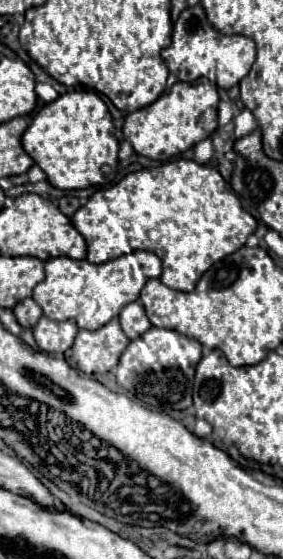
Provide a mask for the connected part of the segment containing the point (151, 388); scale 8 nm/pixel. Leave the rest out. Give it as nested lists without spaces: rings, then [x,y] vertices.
[[[152,327],[142,337],[130,341],[130,345],[120,357],[116,379],[126,391],[130,391],[138,401],[142,401],[152,409],[182,411],[192,405],[194,371],[200,357],[202,357],[202,347],[194,339],[188,339],[178,331]]]

